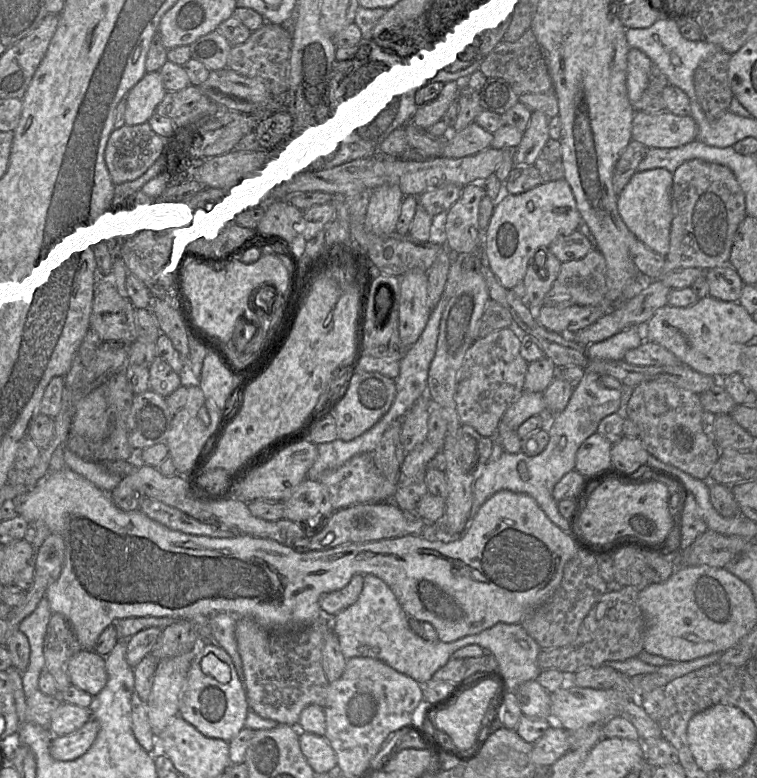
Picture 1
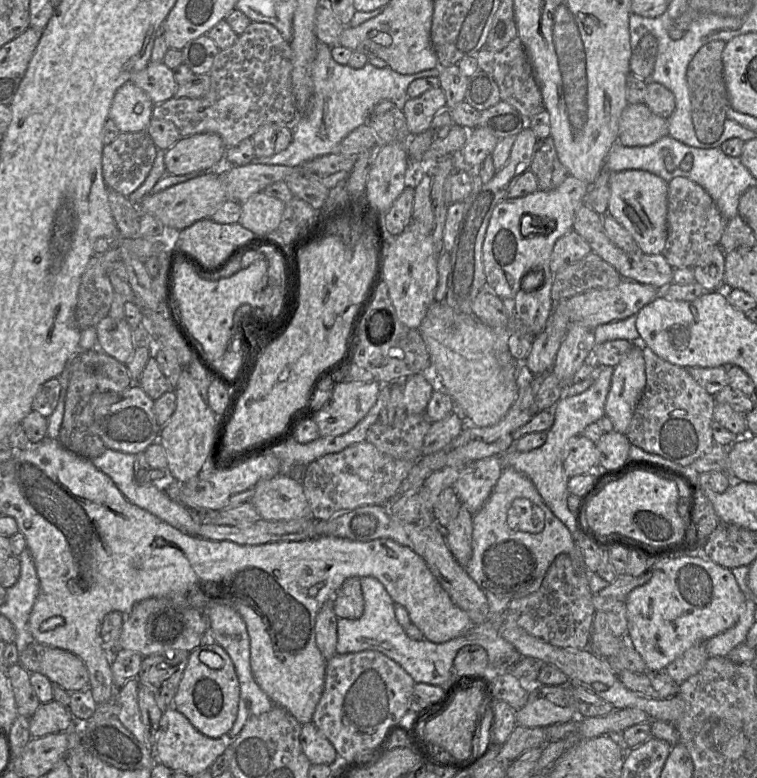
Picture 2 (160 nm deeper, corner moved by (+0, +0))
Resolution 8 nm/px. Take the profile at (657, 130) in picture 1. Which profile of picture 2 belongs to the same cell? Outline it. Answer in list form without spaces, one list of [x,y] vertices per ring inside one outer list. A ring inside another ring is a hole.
[[[645,103],[628,104],[622,111],[618,142],[624,146],[648,146],[669,134],[667,119],[653,113]]]

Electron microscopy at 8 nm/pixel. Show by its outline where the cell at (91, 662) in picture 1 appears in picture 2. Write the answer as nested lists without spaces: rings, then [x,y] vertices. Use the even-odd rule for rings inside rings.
[[[34,641],[19,653],[18,663],[29,672],[45,675],[69,693],[90,689],[89,673],[83,660],[67,650]]]

